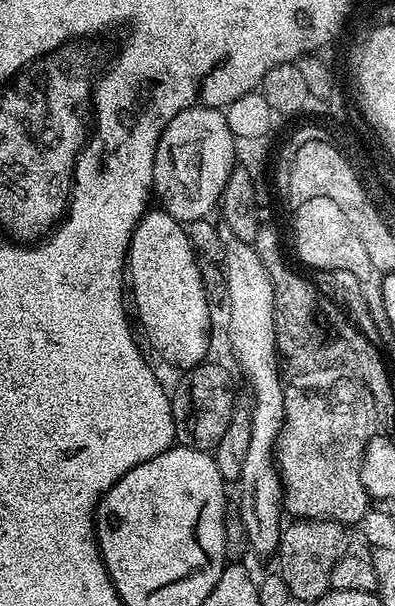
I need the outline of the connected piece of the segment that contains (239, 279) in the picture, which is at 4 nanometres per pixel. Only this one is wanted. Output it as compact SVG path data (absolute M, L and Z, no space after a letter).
M224 225L218 227L218 232L220 241L224 241L224 261L220 266L226 276L226 293L230 303L230 347L254 394L254 403L250 407L251 441L240 478L240 506L244 529L248 529L250 551L273 556L278 550L278 539L282 536L284 526L282 479L278 475L276 448L284 421L286 396L284 382L278 376L280 356L274 332L273 283L257 256L254 244L240 241L240 237L236 237L236 233Z

